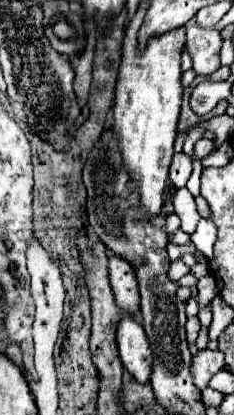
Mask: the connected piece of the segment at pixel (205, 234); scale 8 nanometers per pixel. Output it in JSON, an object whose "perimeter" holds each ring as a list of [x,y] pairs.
{"perimeter":[[[201,218],[197,224],[197,232],[191,236],[191,242],[195,244],[197,250],[201,250],[207,260],[213,258],[213,242],[215,242],[215,224],[209,218]]]}

